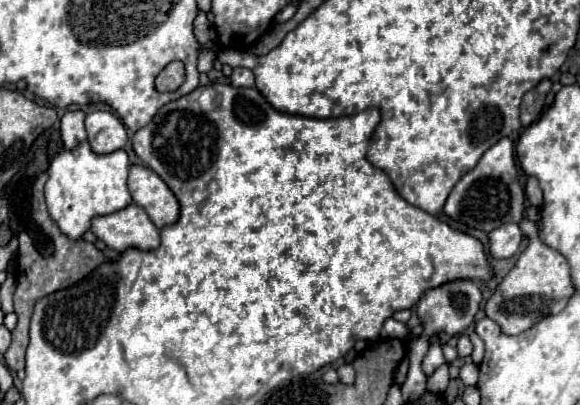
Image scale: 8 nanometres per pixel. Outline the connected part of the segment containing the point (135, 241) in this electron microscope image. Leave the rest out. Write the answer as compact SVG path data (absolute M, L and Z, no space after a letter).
M128 205L116 213L94 217L90 231L118 253L128 247L150 251L160 245L158 227L138 205Z

